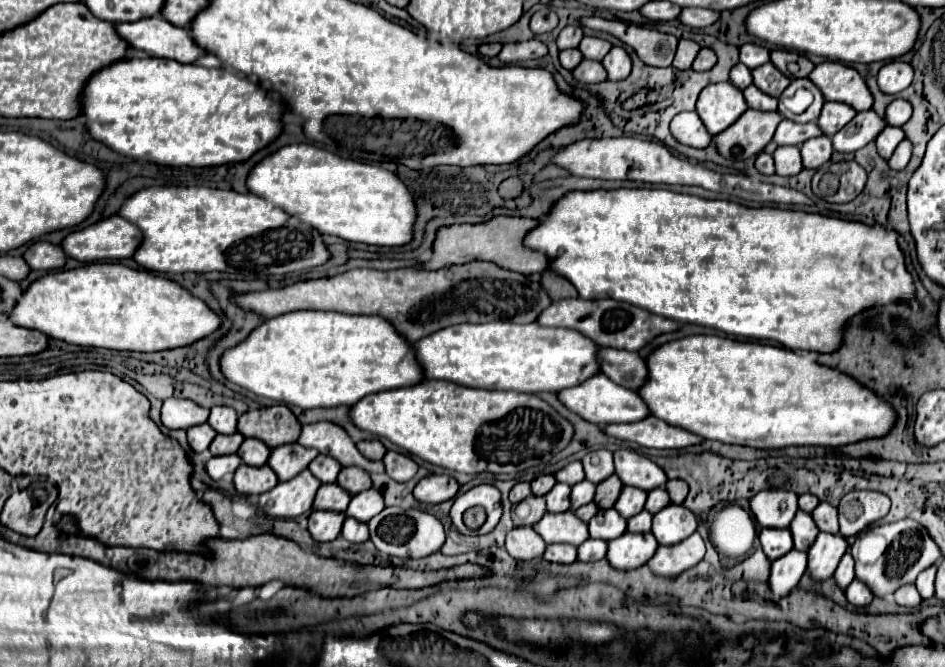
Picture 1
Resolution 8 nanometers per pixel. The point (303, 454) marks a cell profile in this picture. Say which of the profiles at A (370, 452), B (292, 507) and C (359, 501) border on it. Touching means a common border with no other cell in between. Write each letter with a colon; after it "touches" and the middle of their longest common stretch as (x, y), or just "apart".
A: apart
B: touches (293, 476)
C: apart

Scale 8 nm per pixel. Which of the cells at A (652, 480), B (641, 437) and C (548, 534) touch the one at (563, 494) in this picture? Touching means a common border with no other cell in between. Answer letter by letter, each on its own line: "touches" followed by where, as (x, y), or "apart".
A: apart
B: apart
C: touches (558, 512)

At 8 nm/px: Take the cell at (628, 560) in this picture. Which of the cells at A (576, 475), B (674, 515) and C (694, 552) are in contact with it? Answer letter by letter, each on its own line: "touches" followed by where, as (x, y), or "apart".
A: apart
B: touches (654, 538)
C: touches (653, 556)

